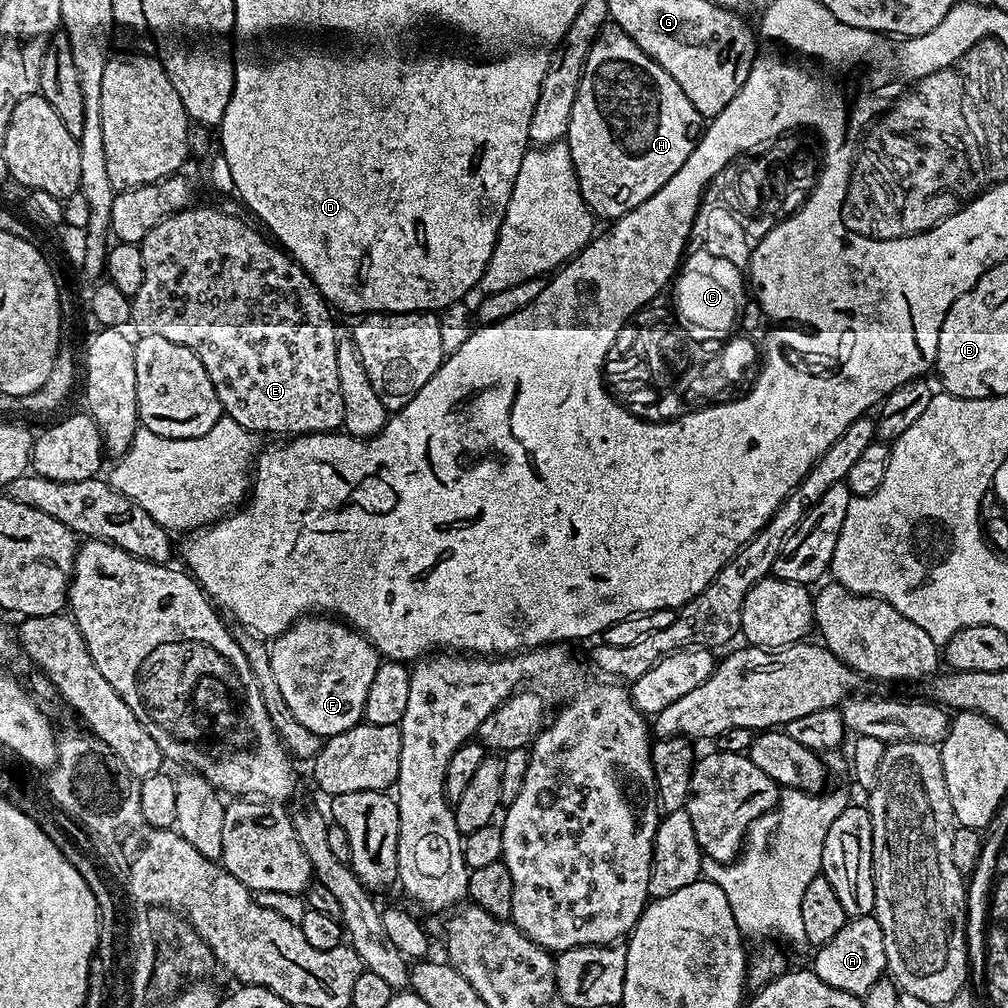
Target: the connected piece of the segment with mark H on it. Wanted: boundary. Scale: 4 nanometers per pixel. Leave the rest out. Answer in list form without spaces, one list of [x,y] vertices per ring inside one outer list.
[[[611,22],[605,24],[586,58],[586,66],[582,70],[582,78],[578,86],[578,98],[574,98],[574,106],[570,110],[570,126],[566,137],[578,190],[589,210],[597,217],[605,216],[605,221],[615,222],[630,210],[637,208],[642,202],[646,202],[646,198],[650,198],[658,190],[662,190],[662,186],[666,186],[666,182],[670,182],[670,178],[674,178],[674,174],[678,174],[678,170],[682,170],[682,162],[686,162],[686,158],[690,158],[701,135],[702,117],[698,114],[698,110],[694,110],[694,102],[690,102],[690,98],[686,98],[686,94],[682,94],[682,86],[678,86],[678,82],[674,82],[674,78],[670,78],[670,74],[666,74],[666,70],[662,70],[662,66],[658,66],[658,62],[654,62],[647,56],[619,26]]]

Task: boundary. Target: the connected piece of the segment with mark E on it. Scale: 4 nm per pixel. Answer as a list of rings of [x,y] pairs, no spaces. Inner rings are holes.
[[[189,206],[181,212],[175,212],[170,218],[158,222],[158,226],[154,226],[154,230],[150,230],[150,234],[146,234],[146,238],[139,244],[142,250],[142,263],[146,266],[146,278],[143,279],[138,294],[131,297],[131,323],[137,324],[143,335],[158,334],[160,338],[170,338],[170,342],[178,342],[178,346],[186,346],[194,350],[198,362],[206,366],[206,374],[210,374],[210,382],[214,382],[214,390],[218,394],[223,415],[238,422],[238,426],[242,426],[246,431],[257,434],[277,432],[280,435],[277,437],[280,438],[289,434],[303,436],[310,432],[337,431],[343,425],[344,411],[342,390],[338,386],[338,350],[336,349],[338,333],[332,322],[333,309],[328,301],[316,288],[314,281],[301,270],[299,264],[283,248],[273,243],[259,227],[251,228],[242,217],[235,216],[232,212],[223,212],[220,208],[196,207]]]

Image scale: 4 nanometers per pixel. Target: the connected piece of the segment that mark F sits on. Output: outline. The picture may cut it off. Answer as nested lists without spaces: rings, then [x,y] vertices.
[[[305,614],[293,620],[290,627],[270,644],[270,666],[274,666],[274,678],[282,689],[282,698],[290,706],[290,714],[321,738],[337,736],[364,720],[366,694],[370,694],[370,682],[382,663],[376,647],[361,632],[347,623],[324,614]]]

